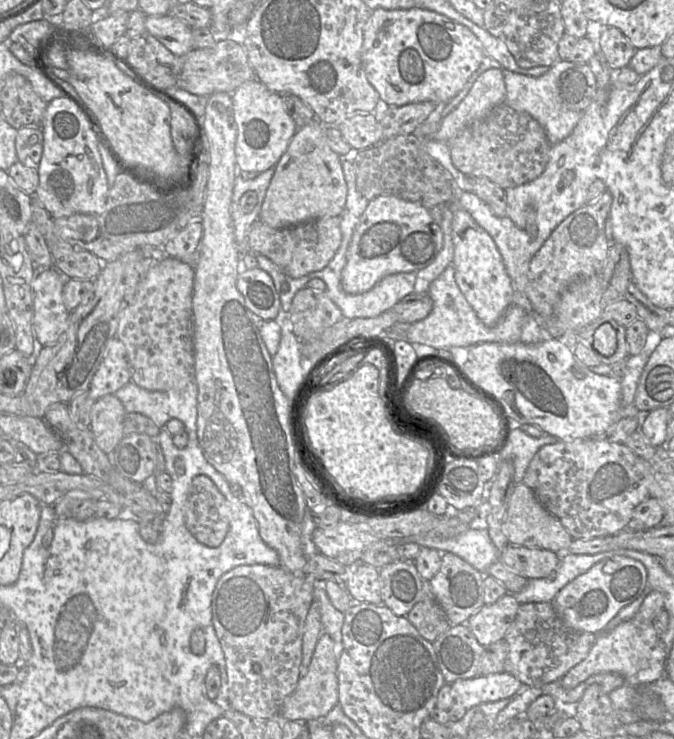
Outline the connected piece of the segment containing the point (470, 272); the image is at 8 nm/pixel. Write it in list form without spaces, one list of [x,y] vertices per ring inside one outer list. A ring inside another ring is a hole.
[[[454,202],[448,205],[451,205],[453,215],[454,256],[452,265],[456,284],[477,317],[486,326],[492,326],[513,302],[514,289],[512,281],[506,272],[502,256],[491,236],[459,205]]]

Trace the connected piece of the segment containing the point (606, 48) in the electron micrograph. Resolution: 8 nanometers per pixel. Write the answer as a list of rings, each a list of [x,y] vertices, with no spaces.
[[[607,27],[598,41],[598,50],[609,69],[618,71],[629,65],[637,49],[618,28]]]

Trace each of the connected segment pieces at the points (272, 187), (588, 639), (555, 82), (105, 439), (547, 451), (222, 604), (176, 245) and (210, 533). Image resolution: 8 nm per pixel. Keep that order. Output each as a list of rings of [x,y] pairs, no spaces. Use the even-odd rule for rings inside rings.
[[[314,118],[311,122],[308,124],[299,127],[290,140],[290,143],[285,151],[285,153],[282,155],[280,160],[277,162],[277,164],[274,167],[274,175],[272,177],[272,180],[270,182],[270,185],[268,187],[267,193],[265,195],[261,211],[259,214],[259,219],[264,222],[266,225],[272,227],[272,228],[284,228],[284,227],[290,227],[294,226],[309,220],[319,219],[323,217],[333,217],[333,216],[340,216],[342,214],[342,211],[346,204],[346,197],[347,197],[347,186],[346,181],[342,169],[342,157],[338,155],[336,152],[334,152],[330,146],[328,145],[327,135],[326,135],[326,127],[327,126],[337,126],[337,125],[324,125],[321,121],[319,121],[317,118]]]
[[[550,602],[520,604],[516,618],[504,637],[509,645],[504,671],[527,686],[541,688],[545,684],[560,680],[573,666],[582,661],[596,637],[597,634],[568,627]]]
[[[485,54],[479,68],[471,75],[471,77],[468,79],[464,87],[458,92],[458,94],[454,96],[446,104],[437,104],[437,105],[443,105],[441,115],[442,115],[442,118],[444,118],[454,108],[456,108],[456,106],[464,99],[464,97],[467,95],[467,93],[469,92],[474,82],[476,81],[476,79],[481,73],[483,73],[485,70],[489,68],[498,68],[502,71],[503,76],[504,76],[504,81],[505,81],[505,86],[506,86],[505,103],[517,111],[527,112],[534,119],[536,119],[540,123],[540,125],[543,127],[543,129],[545,130],[546,136],[550,144],[553,145],[553,144],[556,144],[564,140],[566,137],[568,137],[572,133],[574,128],[576,127],[581,117],[582,111],[574,111],[574,110],[568,109],[563,104],[561,97],[560,97],[560,93],[559,93],[559,78],[560,78],[561,73],[567,70],[568,68],[572,68],[573,66],[577,64],[581,64],[581,63],[558,59],[545,74],[539,77],[532,77],[532,76],[512,72],[504,68],[497,60],[492,58],[490,55]]]
[[[105,395],[92,406],[89,428],[97,446],[109,456],[124,437],[125,416],[126,410],[115,395]]]
[[[594,438],[559,440],[541,447],[531,460],[523,478],[540,503],[556,516],[573,539],[591,539],[616,534],[632,524],[634,508],[648,498],[643,474],[636,466],[638,456],[622,443]]]
[[[241,565],[223,574],[212,594],[212,622],[224,653],[228,678],[226,708],[246,716],[277,718],[282,704],[297,686],[302,660],[305,619],[314,601],[312,581],[305,574],[293,574],[281,566]],[[257,664],[259,672],[253,670]]]
[[[192,220],[162,247],[164,252],[174,258],[191,259],[196,262],[196,254],[203,234],[200,220]]]
[[[205,475],[192,479],[186,500],[185,525],[200,543],[208,547],[218,547],[229,530],[226,500]]]

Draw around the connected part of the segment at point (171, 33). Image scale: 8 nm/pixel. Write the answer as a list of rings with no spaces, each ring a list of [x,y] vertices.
[[[172,14],[146,16],[145,26],[147,33],[154,36],[177,57],[196,49],[193,48],[192,28]]]

